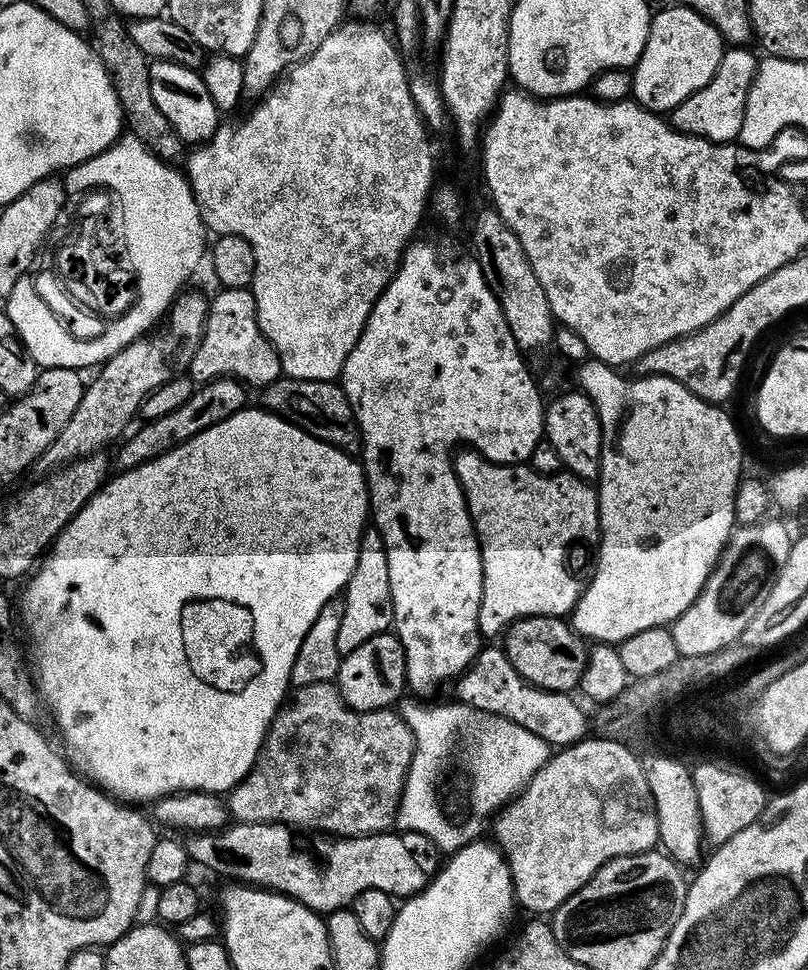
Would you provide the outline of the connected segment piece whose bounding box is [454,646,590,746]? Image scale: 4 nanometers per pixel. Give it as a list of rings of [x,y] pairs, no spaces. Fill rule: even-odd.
[[[481,647],[471,666],[454,681],[455,699],[461,704],[477,708],[480,712],[488,712],[491,716],[501,716],[512,720],[522,730],[530,730],[530,734],[538,734],[550,746],[567,746],[577,744],[589,735],[590,720],[580,709],[580,704],[569,693],[547,692],[530,682],[526,682],[510,666],[510,658],[503,647]]]

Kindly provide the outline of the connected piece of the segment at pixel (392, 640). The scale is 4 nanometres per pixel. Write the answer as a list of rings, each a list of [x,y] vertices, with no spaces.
[[[391,631],[370,638],[370,642],[362,642],[358,650],[350,650],[350,654],[342,657],[334,683],[346,706],[356,712],[392,708],[406,692],[402,642]]]

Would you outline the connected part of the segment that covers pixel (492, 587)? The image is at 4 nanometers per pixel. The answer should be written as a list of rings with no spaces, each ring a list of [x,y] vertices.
[[[460,450],[455,453],[452,461],[452,469],[456,471],[458,482],[464,491],[464,501],[468,507],[468,513],[472,519],[472,525],[476,528],[476,541],[480,543],[480,557],[482,558],[482,602],[478,606],[478,626],[481,637],[499,637],[507,629],[509,624],[521,620],[527,616],[559,616],[567,617],[580,596],[588,588],[592,581],[592,573],[596,570],[596,558],[600,543],[600,498],[597,489],[589,481],[580,480],[567,470],[561,470],[554,476],[541,476],[536,469],[525,466],[520,462],[512,464],[491,464],[487,455],[476,450]]]

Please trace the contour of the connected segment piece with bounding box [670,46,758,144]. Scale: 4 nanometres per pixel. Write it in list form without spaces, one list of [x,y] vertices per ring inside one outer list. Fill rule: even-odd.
[[[728,46],[722,54],[722,62],[718,62],[718,70],[714,70],[714,78],[702,90],[690,94],[686,102],[672,109],[670,123],[672,127],[687,136],[701,136],[715,144],[731,144],[739,141],[742,130],[744,107],[750,86],[756,77],[758,56],[748,46]]]

